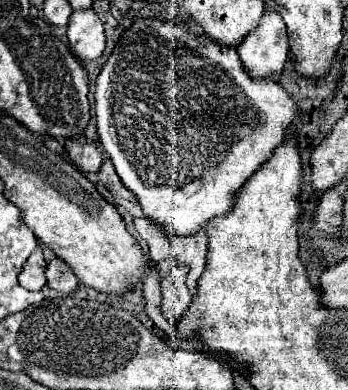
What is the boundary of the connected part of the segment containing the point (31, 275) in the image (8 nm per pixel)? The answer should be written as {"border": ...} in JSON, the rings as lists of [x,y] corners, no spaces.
{"border":[[[36,248],[30,258],[26,260],[22,272],[18,274],[18,282],[22,288],[26,290],[42,290],[44,284],[46,284],[46,276],[44,276],[44,270],[46,270],[46,260],[42,256],[42,250]]]}

